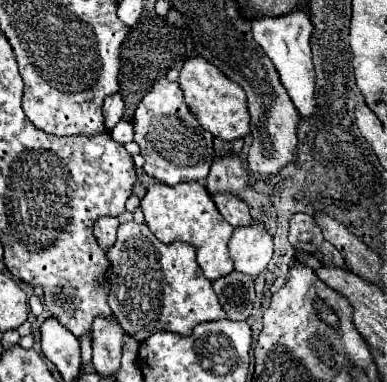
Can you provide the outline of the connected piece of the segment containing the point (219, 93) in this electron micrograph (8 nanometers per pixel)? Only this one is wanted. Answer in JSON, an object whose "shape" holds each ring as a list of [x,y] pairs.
{"shape":[[[196,56],[184,62],[182,70],[180,70],[180,80],[178,80],[186,104],[192,108],[192,112],[196,114],[198,122],[216,138],[222,138],[226,142],[244,138],[250,128],[250,114],[246,108],[246,96],[244,90],[240,86],[236,86],[232,80],[228,80],[228,76],[224,76],[214,64],[210,64],[206,58]]]}

